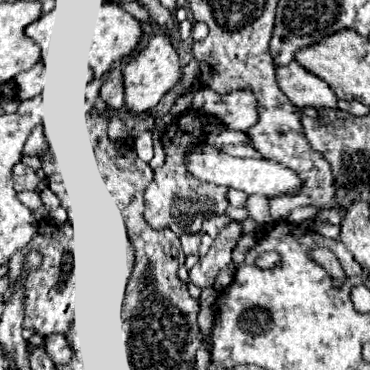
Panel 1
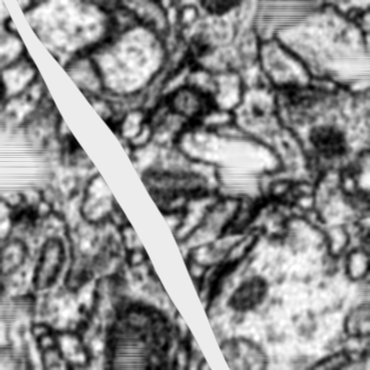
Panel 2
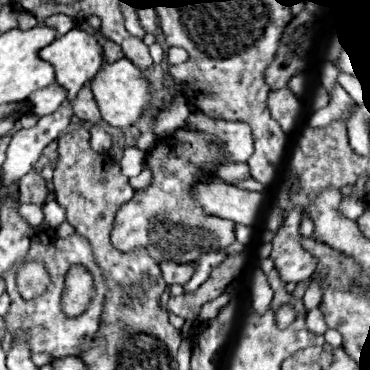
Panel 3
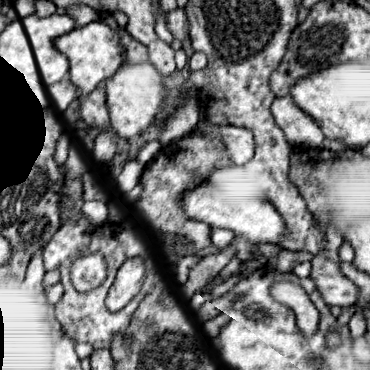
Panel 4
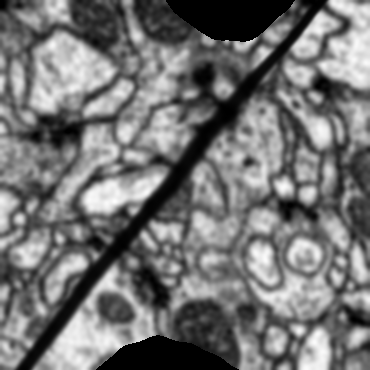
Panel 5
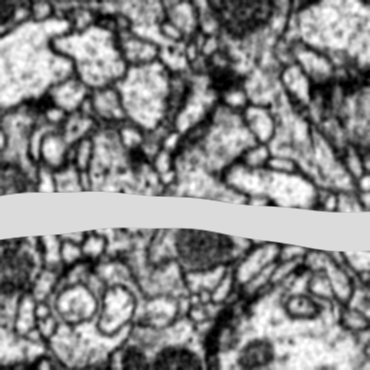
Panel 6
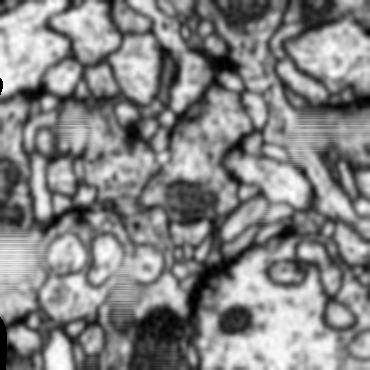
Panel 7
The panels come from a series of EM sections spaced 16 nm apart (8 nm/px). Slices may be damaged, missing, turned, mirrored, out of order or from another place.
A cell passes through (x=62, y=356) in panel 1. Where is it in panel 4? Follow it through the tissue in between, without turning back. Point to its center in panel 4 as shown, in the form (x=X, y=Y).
(x=102, y=367)

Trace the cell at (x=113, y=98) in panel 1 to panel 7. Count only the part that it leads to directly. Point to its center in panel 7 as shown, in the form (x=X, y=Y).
(x=101, y=81)

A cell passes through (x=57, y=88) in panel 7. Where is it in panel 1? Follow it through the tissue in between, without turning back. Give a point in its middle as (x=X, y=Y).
(x=32, y=83)

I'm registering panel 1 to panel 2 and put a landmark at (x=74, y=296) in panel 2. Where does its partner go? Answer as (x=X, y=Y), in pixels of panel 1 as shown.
(x=60, y=299)

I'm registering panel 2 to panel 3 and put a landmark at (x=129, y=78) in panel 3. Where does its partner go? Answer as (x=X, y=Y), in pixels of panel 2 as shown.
(x=143, y=45)

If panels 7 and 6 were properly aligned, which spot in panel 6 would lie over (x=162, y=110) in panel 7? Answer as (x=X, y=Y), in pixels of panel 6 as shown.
(x=166, y=133)

